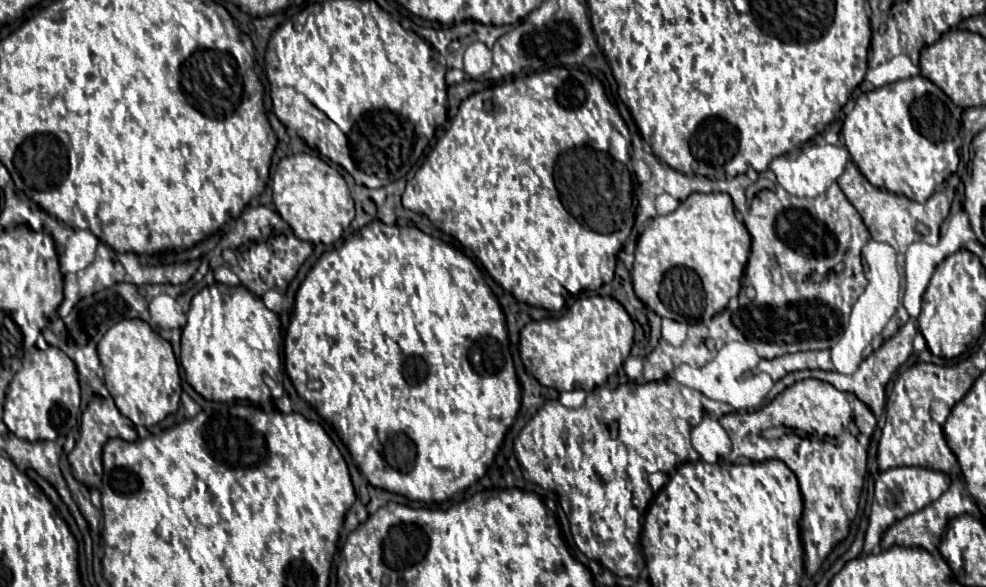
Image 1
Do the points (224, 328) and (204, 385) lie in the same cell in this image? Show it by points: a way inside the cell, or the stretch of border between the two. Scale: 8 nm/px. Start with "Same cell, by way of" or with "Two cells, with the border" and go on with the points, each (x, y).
Same cell, by way of (206, 385)

